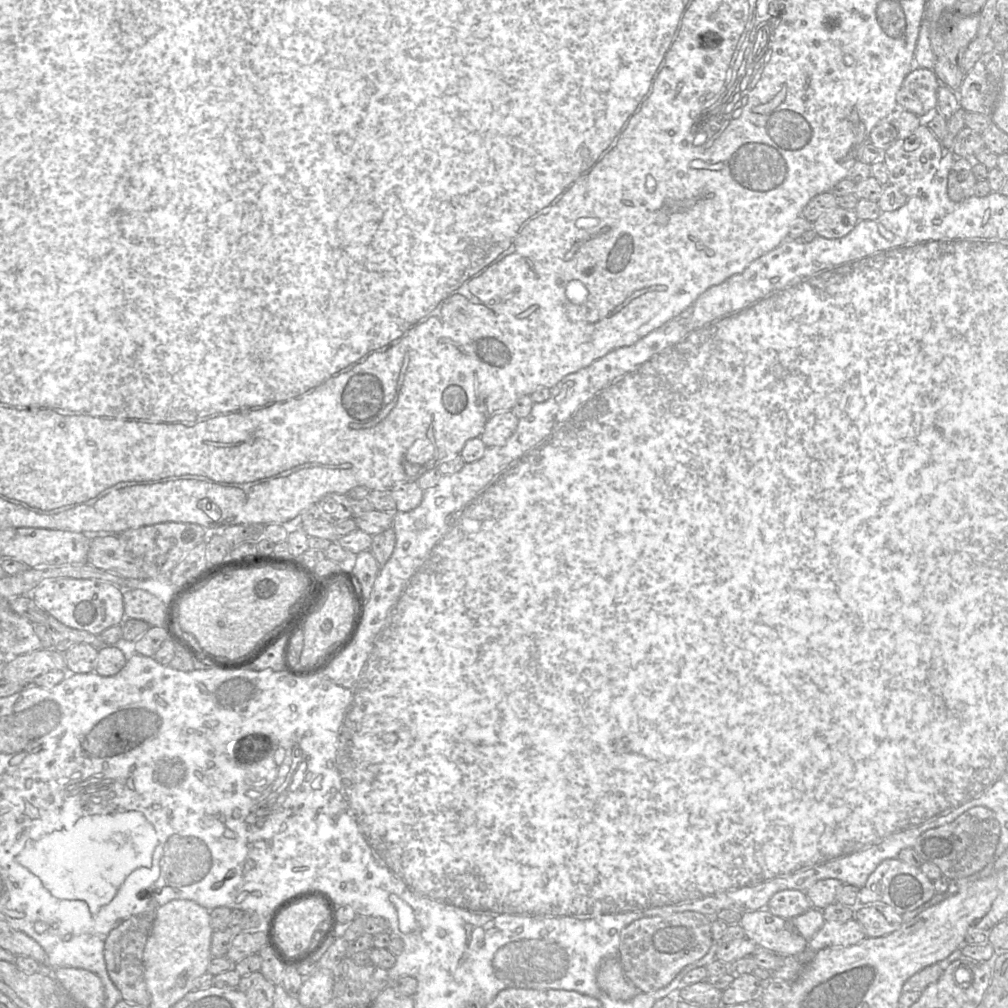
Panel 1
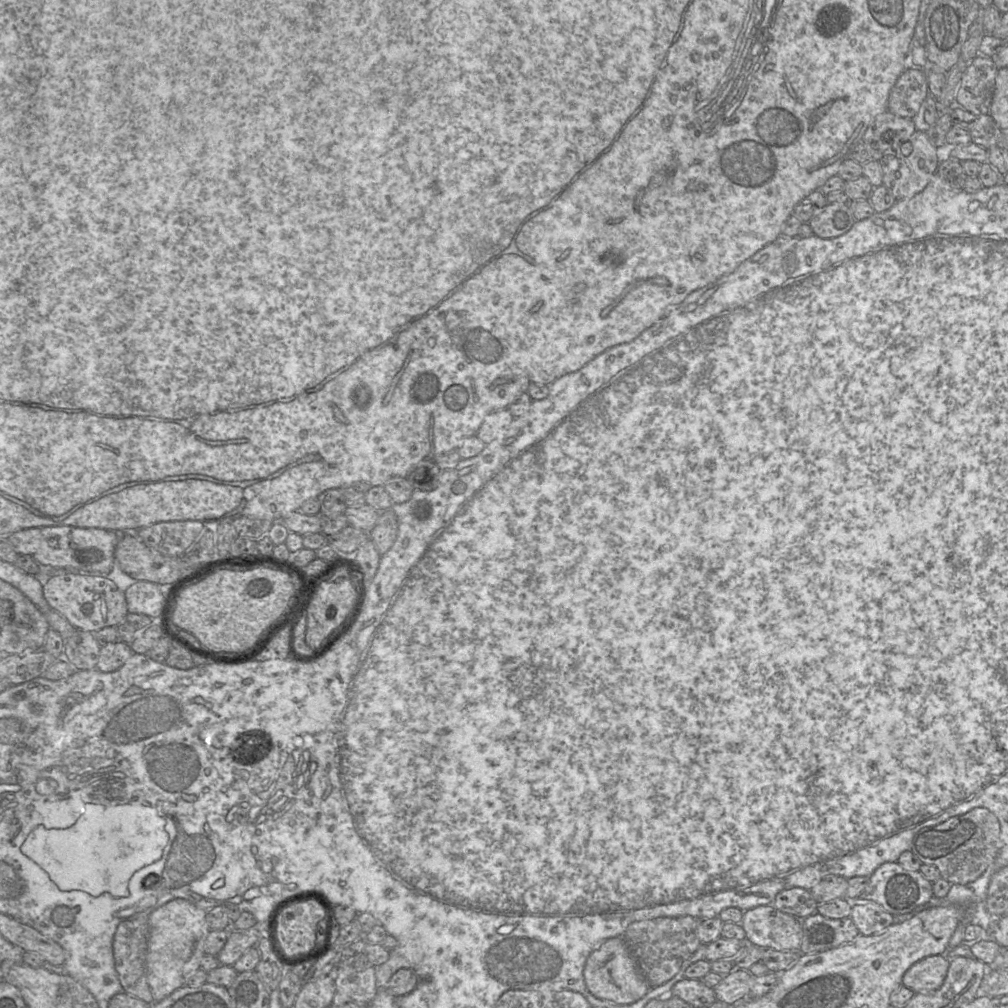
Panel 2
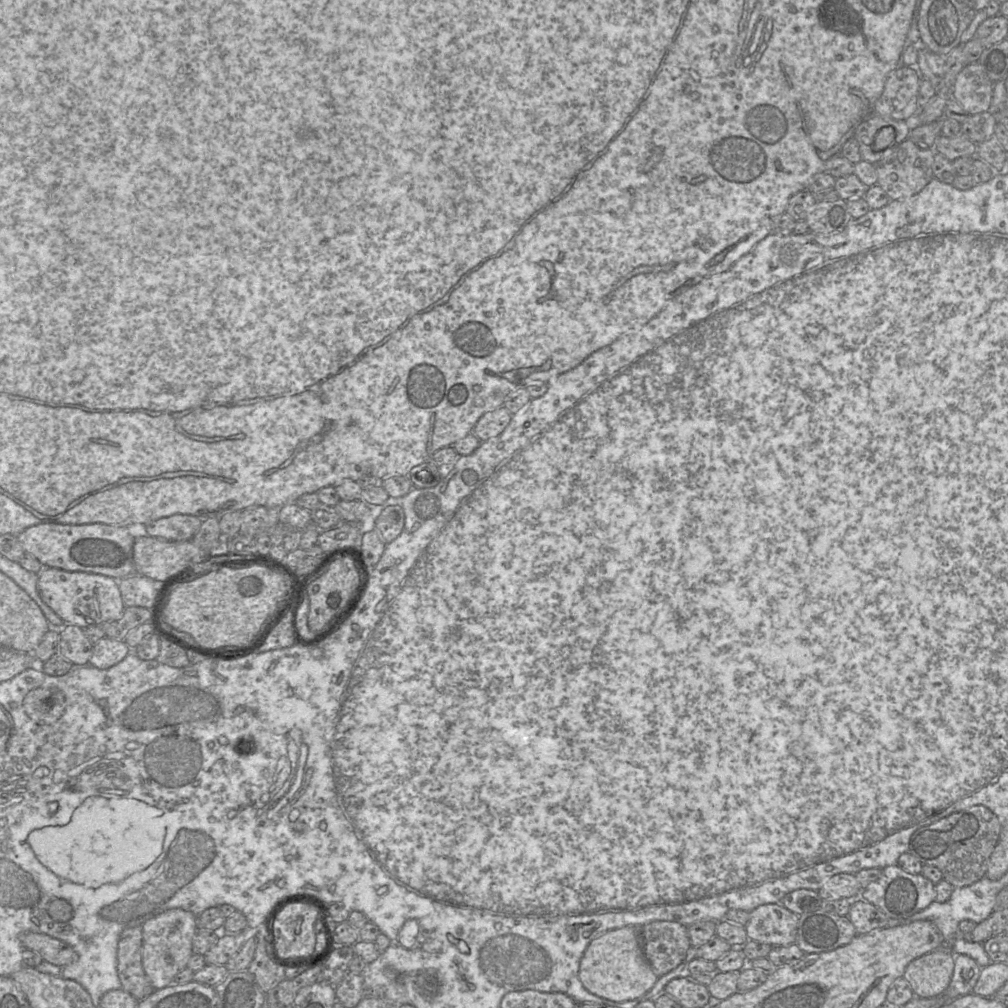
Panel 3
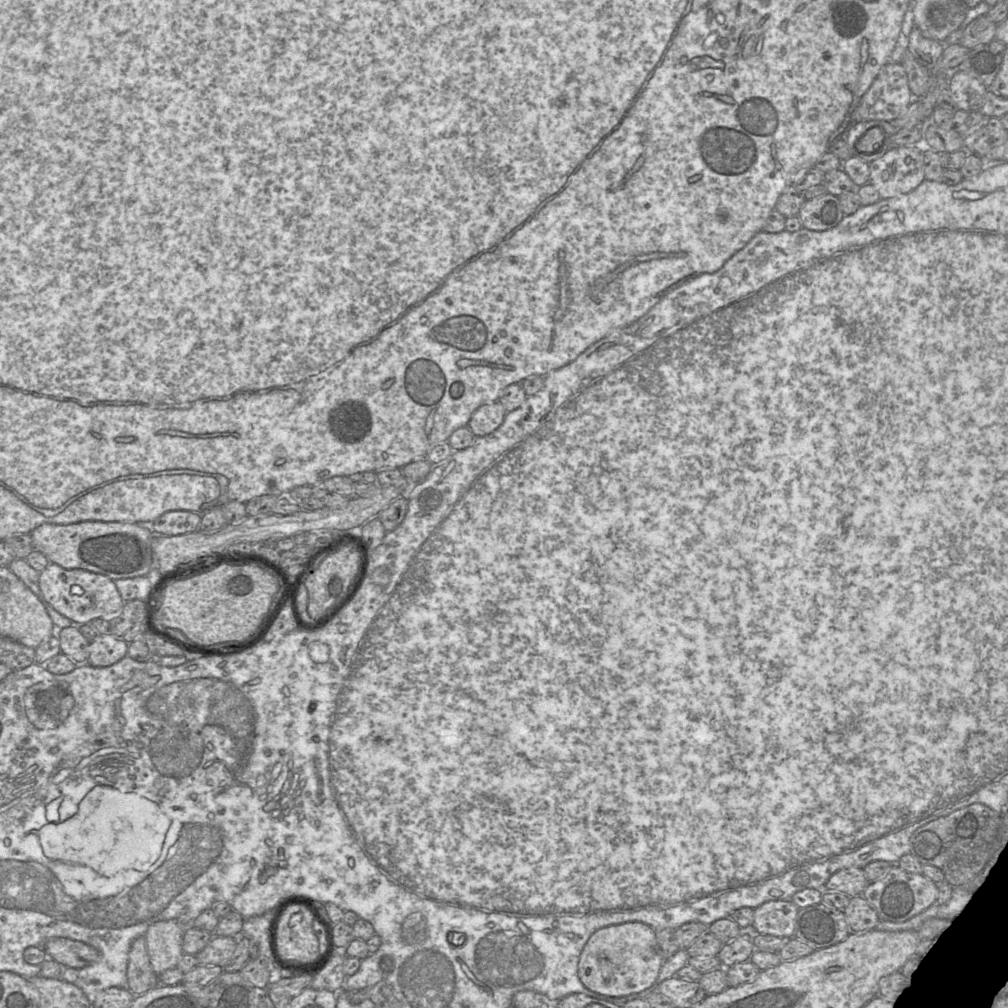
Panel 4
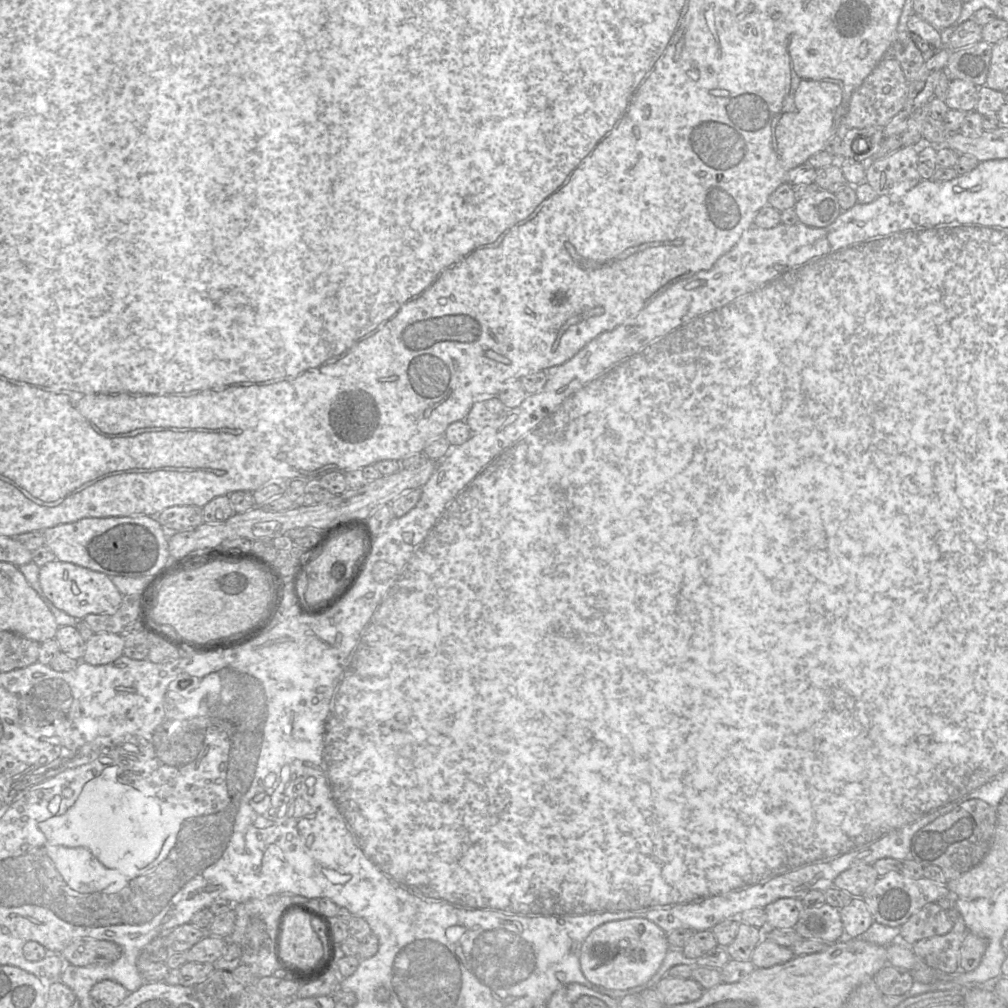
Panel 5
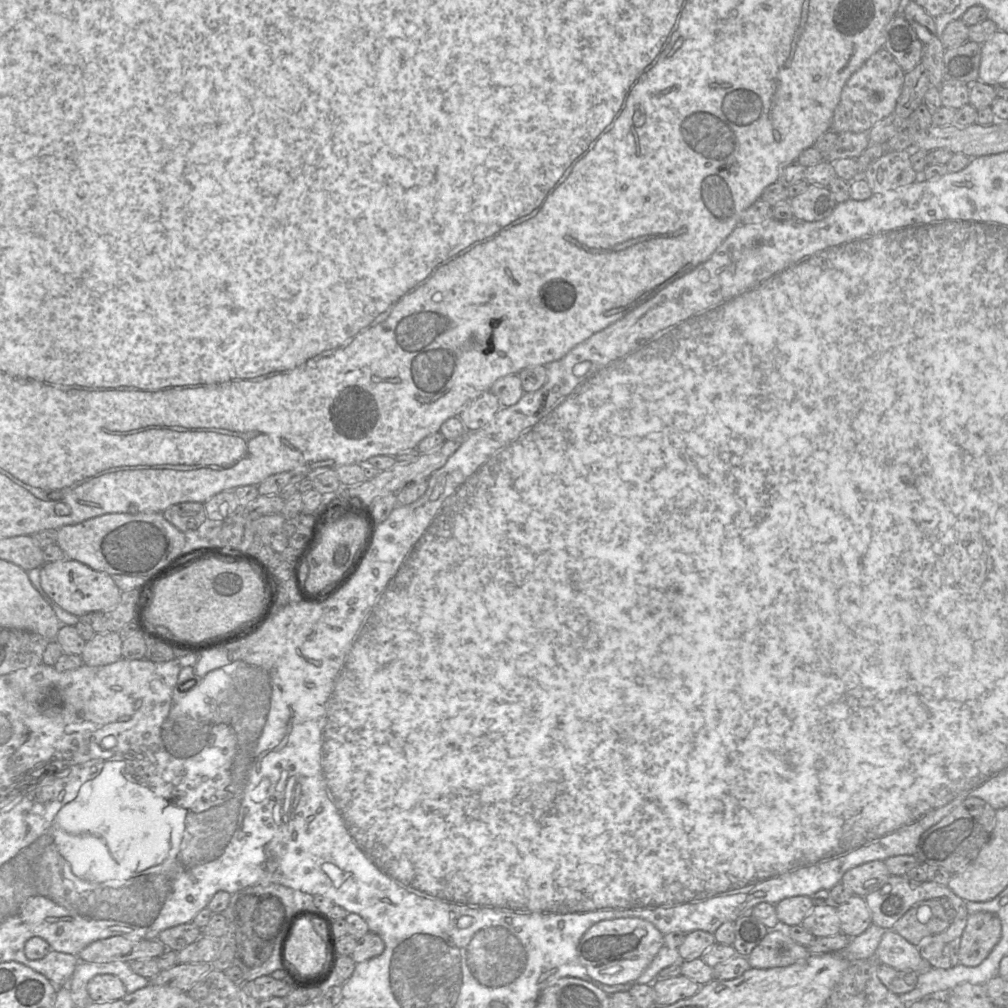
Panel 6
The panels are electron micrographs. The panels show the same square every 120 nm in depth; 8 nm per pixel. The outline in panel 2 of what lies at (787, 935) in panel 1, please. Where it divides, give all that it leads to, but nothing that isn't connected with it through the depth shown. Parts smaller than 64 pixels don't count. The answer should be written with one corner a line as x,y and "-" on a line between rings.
774,905
744,911
741,925
746,933
746,943
762,949
800,952
801,920
778,910

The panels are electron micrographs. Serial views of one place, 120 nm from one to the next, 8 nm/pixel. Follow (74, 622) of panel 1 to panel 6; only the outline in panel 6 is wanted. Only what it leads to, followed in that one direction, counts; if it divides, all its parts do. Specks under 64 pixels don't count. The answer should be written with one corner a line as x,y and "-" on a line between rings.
72,559
44,562
40,567
40,581
42,589
50,599
76,616
114,608
120,601
122,592
109,574

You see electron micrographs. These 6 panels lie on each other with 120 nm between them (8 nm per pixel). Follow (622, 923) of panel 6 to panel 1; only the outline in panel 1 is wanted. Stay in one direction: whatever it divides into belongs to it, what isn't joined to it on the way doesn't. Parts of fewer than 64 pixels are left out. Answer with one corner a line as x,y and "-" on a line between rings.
618,957
606,958
597,973
600,989
616,1000
630,1000
639,990
625,976

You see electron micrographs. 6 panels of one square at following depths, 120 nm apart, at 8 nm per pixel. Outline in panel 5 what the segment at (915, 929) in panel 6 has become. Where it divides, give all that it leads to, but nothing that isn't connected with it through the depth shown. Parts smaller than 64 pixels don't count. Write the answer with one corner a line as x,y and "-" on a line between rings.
936,902
928,903
899,927
899,940
912,947
919,940
947,934
953,926
946,910

